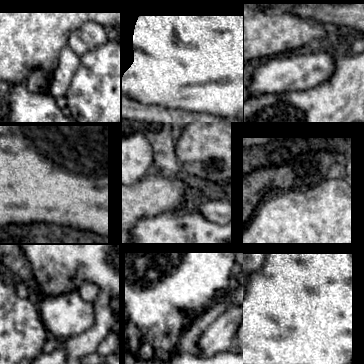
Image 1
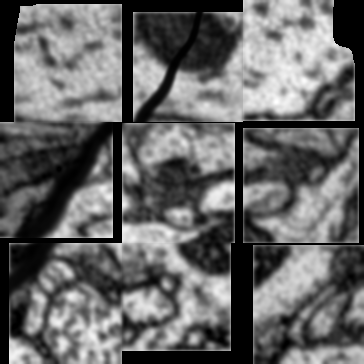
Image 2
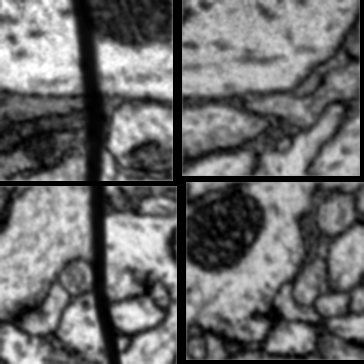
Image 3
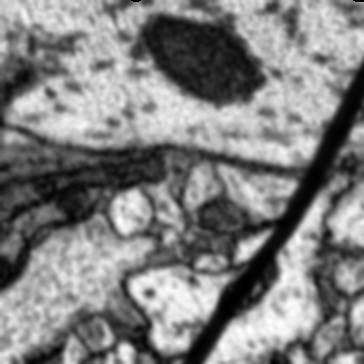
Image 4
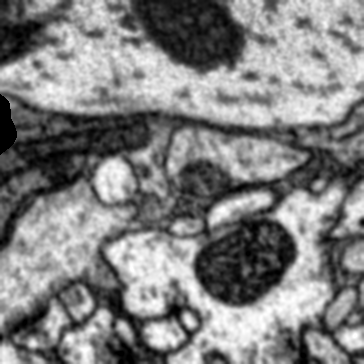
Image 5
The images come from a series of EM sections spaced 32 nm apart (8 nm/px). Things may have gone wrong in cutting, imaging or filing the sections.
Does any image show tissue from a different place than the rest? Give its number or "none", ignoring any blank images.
none

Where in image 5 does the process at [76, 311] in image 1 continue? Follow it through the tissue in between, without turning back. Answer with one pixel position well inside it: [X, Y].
[165, 335]

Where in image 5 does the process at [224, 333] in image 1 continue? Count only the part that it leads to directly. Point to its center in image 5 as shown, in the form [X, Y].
[347, 300]

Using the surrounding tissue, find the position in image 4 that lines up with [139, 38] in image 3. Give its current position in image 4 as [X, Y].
[217, 93]

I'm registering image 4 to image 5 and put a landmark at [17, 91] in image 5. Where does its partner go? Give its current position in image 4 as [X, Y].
[35, 124]

